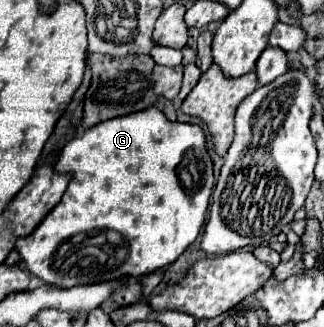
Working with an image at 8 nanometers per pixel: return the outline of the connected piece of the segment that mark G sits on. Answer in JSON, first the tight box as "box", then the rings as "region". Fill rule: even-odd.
{"box":[16,108,214,288],"region":[[[148,108],[144,112],[104,120],[92,128],[88,128],[84,134],[72,138],[60,152],[54,168],[64,168],[64,172],[72,174],[70,184],[60,200],[60,204],[40,222],[40,226],[26,238],[20,238],[16,242],[16,250],[26,264],[28,272],[42,282],[56,286],[56,288],[74,288],[74,286],[86,286],[86,284],[100,284],[108,280],[118,280],[118,278],[140,278],[146,274],[152,274],[168,264],[172,264],[200,234],[200,228],[206,222],[206,212],[208,212],[208,202],[214,186],[214,174],[212,174],[212,160],[206,152],[206,140],[204,132],[196,124],[182,124],[182,122],[170,122],[158,108]]]}

